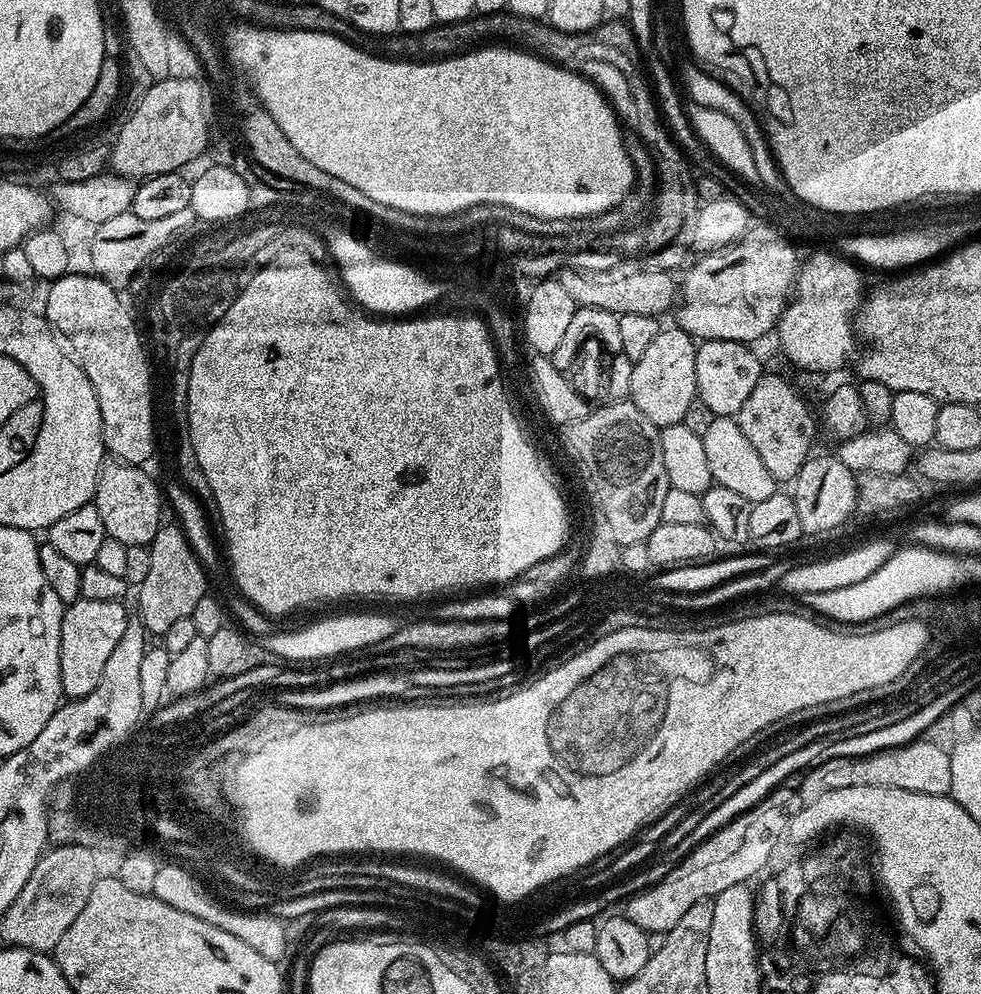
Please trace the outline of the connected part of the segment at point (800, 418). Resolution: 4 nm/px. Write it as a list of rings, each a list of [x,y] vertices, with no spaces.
[[[761,375],[758,386],[754,386],[750,398],[742,402],[742,410],[736,413],[734,419],[740,423],[742,434],[746,434],[754,450],[758,450],[766,470],[774,474],[776,481],[795,481],[813,451],[812,435],[816,428],[818,432],[817,417],[816,420],[812,417],[803,394],[782,376]]]

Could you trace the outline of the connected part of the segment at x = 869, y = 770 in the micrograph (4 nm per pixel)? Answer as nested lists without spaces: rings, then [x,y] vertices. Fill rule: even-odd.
[[[917,738],[897,748],[871,752],[869,756],[821,759],[815,765],[815,768],[817,767],[815,791],[829,792],[846,786],[894,786],[898,790],[910,790],[914,794],[949,795],[951,751],[928,739]]]

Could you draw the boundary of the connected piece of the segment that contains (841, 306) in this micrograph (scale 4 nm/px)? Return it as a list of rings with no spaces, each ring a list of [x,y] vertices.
[[[832,250],[816,252],[805,264],[803,261],[799,265],[795,289],[774,329],[774,336],[780,339],[780,348],[784,351],[785,358],[794,367],[801,368],[804,372],[836,372],[851,358],[852,351],[858,345],[854,317],[866,292],[859,270],[861,271],[851,259]]]

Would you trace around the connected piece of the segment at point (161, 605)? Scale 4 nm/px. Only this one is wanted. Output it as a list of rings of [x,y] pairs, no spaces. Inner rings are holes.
[[[161,523],[158,534],[154,534],[148,549],[150,567],[146,578],[138,585],[137,592],[140,593],[136,596],[136,608],[140,611],[138,619],[143,624],[145,633],[160,638],[166,630],[170,630],[174,622],[192,615],[194,606],[209,591],[210,584],[204,577],[204,565],[178,523]]]

